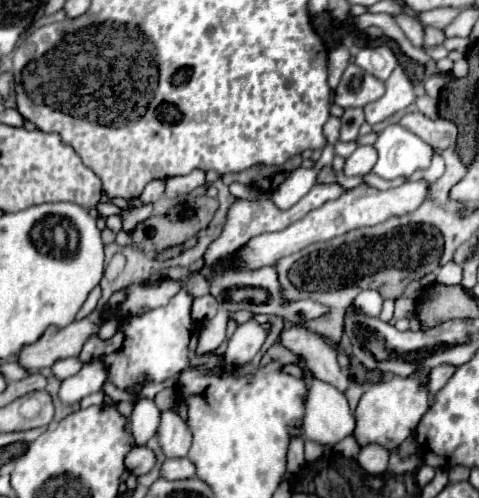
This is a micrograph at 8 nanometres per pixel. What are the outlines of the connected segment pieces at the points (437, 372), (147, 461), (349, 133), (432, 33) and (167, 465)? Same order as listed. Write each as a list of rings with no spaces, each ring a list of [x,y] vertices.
[[[440,366],[440,368],[434,368],[430,374],[428,374],[428,380],[426,380],[426,388],[428,388],[428,392],[432,394],[432,396],[436,396],[442,388],[444,388],[444,384],[450,380],[450,376],[456,372],[456,368],[454,366]]]
[[[134,446],[132,452],[128,454],[126,468],[136,476],[148,474],[154,466],[156,466],[156,454],[148,446]]]
[[[348,108],[340,120],[342,120],[340,140],[350,142],[358,136],[358,128],[364,122],[364,112],[362,112],[362,108]]]
[[[424,28],[424,42],[426,42],[428,46],[440,46],[440,44],[444,44],[444,40],[446,40],[446,36],[444,36],[442,30]]]
[[[170,458],[162,464],[162,476],[168,478],[168,480],[194,478],[196,466],[190,462],[190,458]]]

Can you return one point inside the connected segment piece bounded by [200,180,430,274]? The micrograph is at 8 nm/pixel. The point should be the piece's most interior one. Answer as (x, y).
(364, 205)

